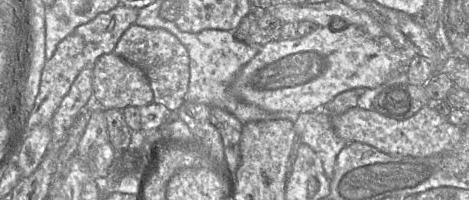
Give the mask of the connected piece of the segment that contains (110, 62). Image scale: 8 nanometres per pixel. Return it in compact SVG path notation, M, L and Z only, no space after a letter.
M115 53L99 57L93 69L92 105L108 110L122 110L128 106L143 107L153 102L153 92L144 72L136 65L118 57Z

